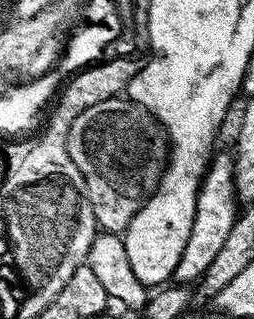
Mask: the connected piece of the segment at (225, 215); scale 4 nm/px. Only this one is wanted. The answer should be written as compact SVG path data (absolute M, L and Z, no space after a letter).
M231 152L219 153L211 158L208 172L204 174L204 180L200 183L194 207L194 227L190 227L190 239L186 239L186 247L182 247L182 259L178 259L171 276L171 280L177 285L188 287L199 282L206 267L214 263L219 249L225 245L226 238L230 235L230 227L234 227L238 216L236 186L232 183L234 157Z

